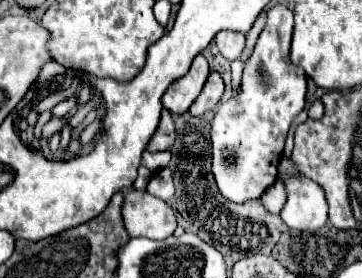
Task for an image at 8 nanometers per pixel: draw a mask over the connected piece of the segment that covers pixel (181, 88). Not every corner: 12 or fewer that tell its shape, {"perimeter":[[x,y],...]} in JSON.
{"perimeter":[[198,54],[188,74],[170,84],[164,108],[184,114],[202,92],[210,74]]}

